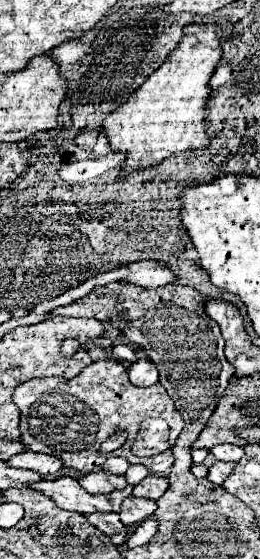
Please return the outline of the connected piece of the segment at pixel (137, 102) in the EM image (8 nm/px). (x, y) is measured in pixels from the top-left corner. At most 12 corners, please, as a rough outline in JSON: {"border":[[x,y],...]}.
{"border":[[197,24],[103,132],[123,172],[209,146],[221,28]]}

